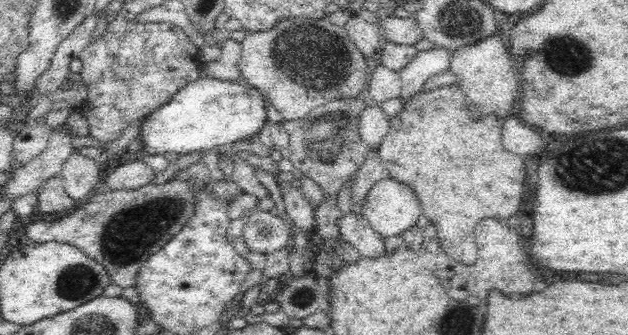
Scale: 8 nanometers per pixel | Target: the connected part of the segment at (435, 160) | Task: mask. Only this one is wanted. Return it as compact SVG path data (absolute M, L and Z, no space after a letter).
M449 85L445 87L438 87L433 91L421 91L415 93L407 103L401 108L401 111L390 119L389 131L387 135L383 137L383 141L378 147L378 154L383 162L383 167L387 171L387 176L404 183L411 187L411 189L417 194L417 199L421 201L422 215L427 217L428 221L435 226L440 246L443 251L454 259L464 263L465 265L473 265L477 261L477 246L474 242L474 231L475 228L485 220L485 217L493 217L493 219L507 219L507 217L513 217L521 205L521 199L523 199L523 185L525 185L525 163L521 163L521 159L509 151L505 151L505 147L501 145L502 135L502 121L499 120L495 115L489 115L487 118L475 119L470 114L470 110L466 105L466 97L460 85Z

